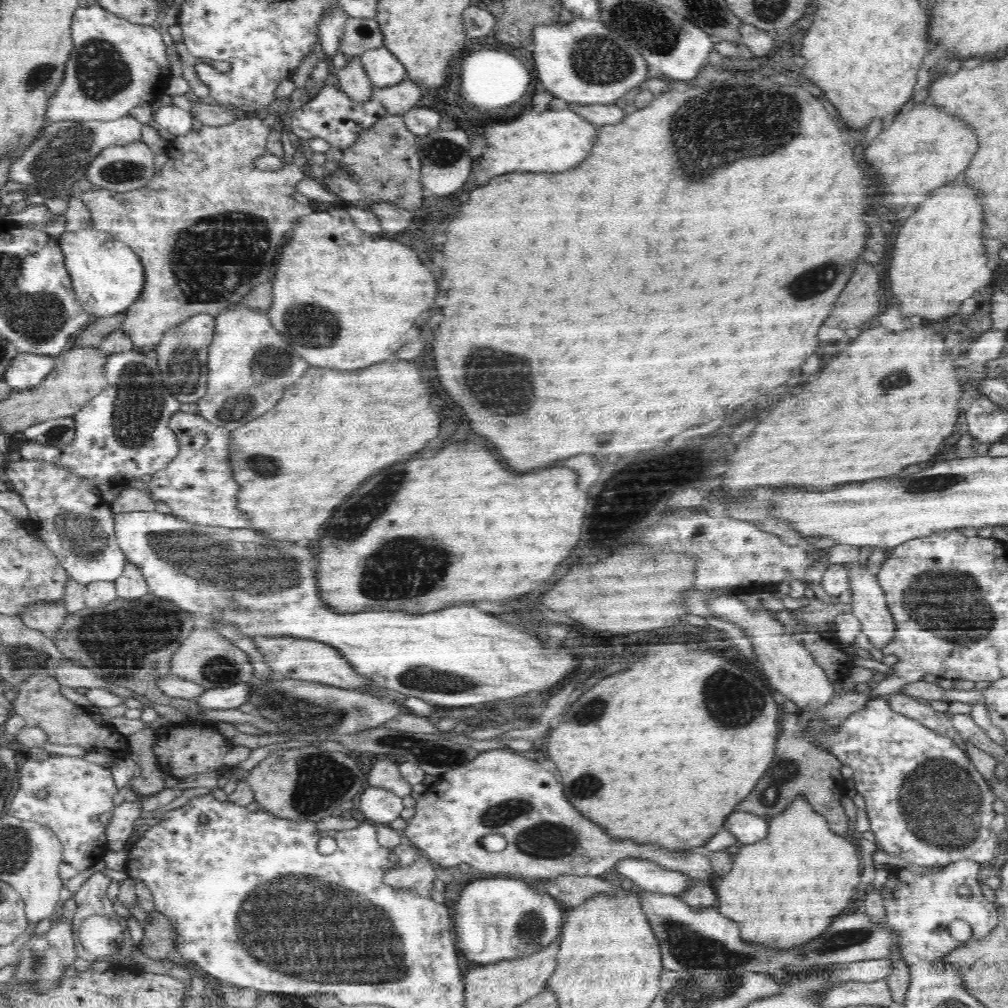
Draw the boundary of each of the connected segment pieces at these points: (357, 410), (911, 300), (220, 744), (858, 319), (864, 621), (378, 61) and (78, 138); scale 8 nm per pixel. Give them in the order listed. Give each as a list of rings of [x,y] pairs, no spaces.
[[[402,360],[388,362],[388,364],[386,362],[384,364],[376,364],[376,366],[370,366],[370,368],[364,368],[364,370],[354,370],[354,372],[310,368],[294,386],[286,388],[286,392],[284,392],[282,400],[278,402],[278,406],[268,410],[264,416],[254,418],[253,421],[247,422],[244,426],[229,431],[229,459],[232,462],[234,481],[239,486],[237,507],[247,514],[250,519],[251,529],[263,534],[266,538],[285,540],[286,542],[298,542],[298,540],[316,538],[320,528],[322,528],[322,524],[332,516],[332,510],[340,502],[344,502],[346,496],[350,496],[362,482],[366,482],[370,476],[374,476],[380,468],[384,468],[388,464],[410,460],[418,450],[422,450],[426,446],[428,440],[438,436],[440,420],[438,420],[436,410],[430,408],[430,396],[432,396],[430,394],[430,386],[422,380],[422,376],[418,372],[418,366],[402,362]]]
[[[942,186],[934,190],[918,210],[904,222],[896,234],[896,244],[890,254],[888,282],[890,292],[900,306],[902,316],[918,316],[924,320],[940,320],[959,314],[960,304],[976,294],[979,288],[991,285],[994,276],[993,263],[986,256],[985,239],[981,235],[983,212],[978,194],[968,186]]]
[[[187,719],[181,723],[163,725],[156,731],[158,740],[154,742],[153,748],[161,770],[167,776],[174,778],[186,778],[194,774],[225,770],[224,757],[231,743],[214,728],[216,728],[216,723],[210,720],[196,723]]]
[[[858,262],[850,282],[834,302],[826,324],[848,330],[876,317],[880,308],[880,278],[870,264]]]
[[[848,562],[848,582],[852,592],[852,614],[861,623],[862,630],[873,646],[879,649],[894,640],[896,623],[891,616],[885,592],[877,575],[859,562]]]
[[[384,46],[366,50],[358,59],[377,88],[394,86],[407,77],[406,67]]]
[[[132,115],[122,116],[109,121],[89,120],[78,121],[72,119],[61,120],[58,122],[48,123],[40,131],[37,140],[25,150],[25,152],[14,162],[11,163],[7,174],[7,180],[12,182],[20,182],[26,185],[27,194],[42,194],[44,198],[67,198],[74,194],[74,184],[87,180],[85,177],[86,169],[92,162],[92,159],[103,149],[110,146],[128,145],[132,142],[140,141],[142,138],[142,124],[132,117]]]

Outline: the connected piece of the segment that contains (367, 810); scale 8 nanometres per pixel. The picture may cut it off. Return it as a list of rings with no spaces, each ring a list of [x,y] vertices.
[[[369,786],[360,794],[360,810],[366,816],[366,820],[373,824],[389,825],[401,818],[404,809],[402,797],[382,788]]]

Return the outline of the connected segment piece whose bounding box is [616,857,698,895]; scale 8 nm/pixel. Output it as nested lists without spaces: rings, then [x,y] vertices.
[[[624,858],[616,865],[616,870],[640,888],[660,894],[678,895],[698,882],[684,872],[668,870],[656,862],[642,858]]]

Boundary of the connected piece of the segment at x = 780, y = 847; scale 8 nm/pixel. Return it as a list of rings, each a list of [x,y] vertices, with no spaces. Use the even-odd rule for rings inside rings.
[[[798,796],[784,813],[768,821],[768,825],[769,832],[767,838],[752,845],[744,845],[740,848],[740,852],[735,854],[730,872],[722,877],[718,887],[714,888],[717,894],[715,906],[720,911],[720,914],[724,914],[726,918],[730,918],[730,920],[733,920],[740,926],[740,938],[742,938],[744,942],[748,942],[748,944],[752,944],[752,946],[768,946],[768,948],[782,948],[782,950],[786,950],[786,948],[794,948],[794,946],[802,946],[802,944],[806,945],[806,942],[810,942],[812,938],[820,936],[820,934],[830,926],[832,918],[834,918],[836,914],[840,914],[840,912],[846,908],[846,904],[848,904],[848,902],[852,900],[852,896],[854,896],[856,886],[861,882],[861,874],[863,872],[863,870],[860,869],[861,856],[858,856],[858,852],[856,852],[856,840],[840,837],[838,834],[832,833],[830,824],[826,822],[826,819],[822,818],[822,815],[812,809],[810,803],[803,796]]]

